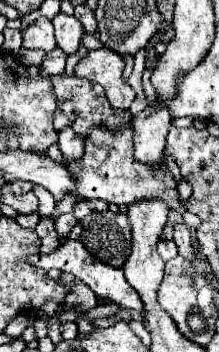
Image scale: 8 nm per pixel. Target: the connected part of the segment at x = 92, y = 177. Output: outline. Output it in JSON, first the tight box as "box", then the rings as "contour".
{"box":[69,124,181,210],"contour":[[[125,124],[123,132],[105,132],[101,128],[93,130],[93,134],[89,134],[85,140],[83,158],[69,164],[69,174],[75,178],[73,196],[77,200],[101,198],[105,202],[129,206],[131,202],[137,202],[137,200],[161,198],[173,210],[177,210],[181,204],[179,194],[177,194],[177,184],[171,172],[167,170],[167,166],[161,166],[161,170],[149,170],[149,166],[141,166],[135,162],[131,124]]]}

